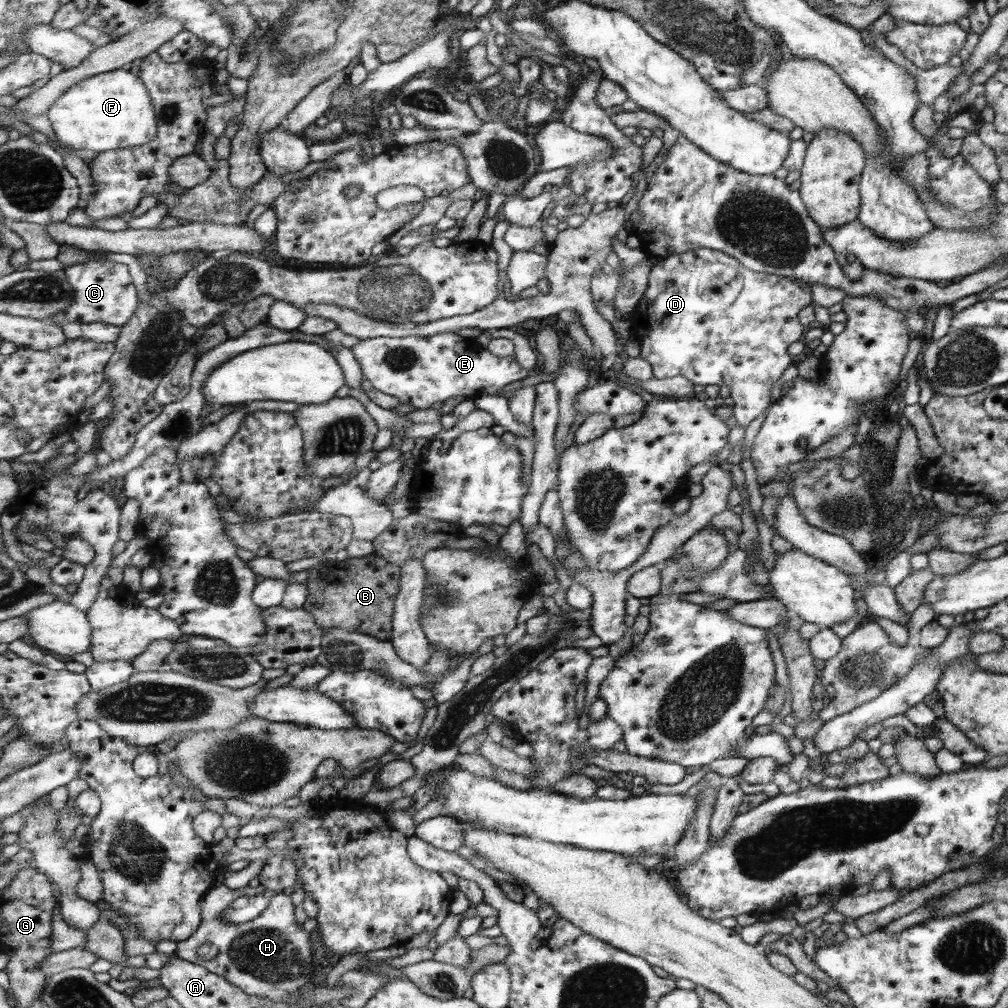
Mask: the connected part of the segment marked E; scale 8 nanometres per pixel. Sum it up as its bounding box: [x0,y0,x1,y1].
[351,332,528,410]

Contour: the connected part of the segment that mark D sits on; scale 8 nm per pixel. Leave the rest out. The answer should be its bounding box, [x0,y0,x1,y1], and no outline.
[631,248,812,428]

